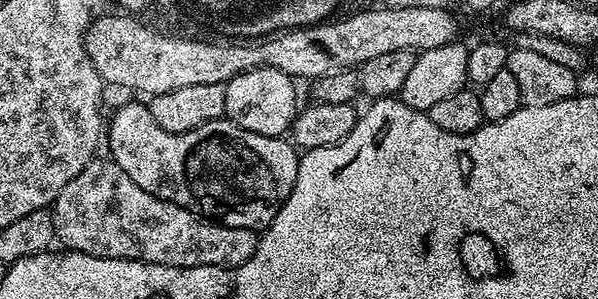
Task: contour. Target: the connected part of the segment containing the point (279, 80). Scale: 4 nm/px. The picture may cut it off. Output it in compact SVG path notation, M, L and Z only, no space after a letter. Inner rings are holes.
M252 68L225 85L227 102L225 116L243 130L251 130L264 136L284 137L292 129L293 120L299 111L297 88L294 77L274 68Z

